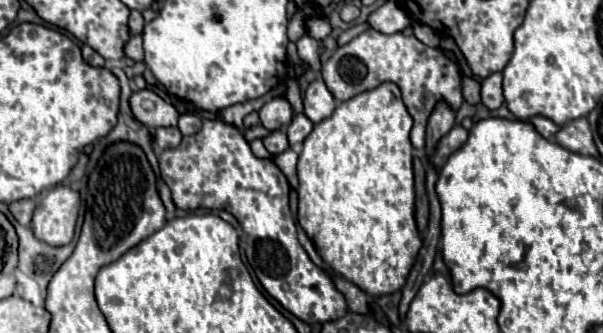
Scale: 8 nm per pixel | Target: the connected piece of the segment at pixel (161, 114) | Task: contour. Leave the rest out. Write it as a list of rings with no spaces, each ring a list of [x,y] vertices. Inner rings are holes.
[[[138,90],[130,98],[130,108],[134,116],[150,130],[160,126],[176,126],[178,124],[178,110],[162,100],[152,90]]]

